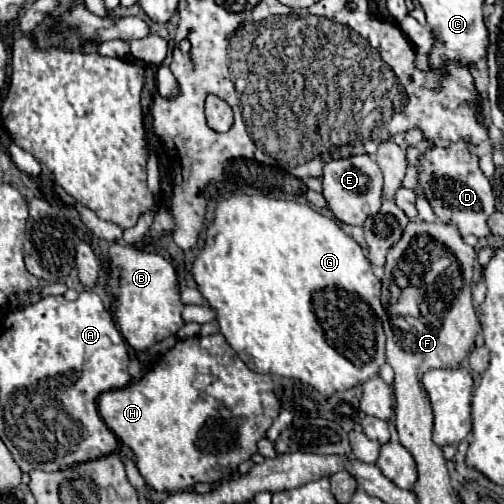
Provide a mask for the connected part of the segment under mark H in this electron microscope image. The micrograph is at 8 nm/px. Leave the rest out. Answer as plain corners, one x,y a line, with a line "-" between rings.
219,332
177,340
159,360
157,368
125,388
103,392
97,408
117,438
135,452
135,464
141,476
157,492
191,490
197,482
215,484
229,478
241,462
257,454
259,438
265,438
269,426
281,412
273,378
249,370

